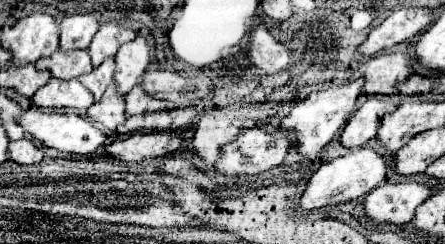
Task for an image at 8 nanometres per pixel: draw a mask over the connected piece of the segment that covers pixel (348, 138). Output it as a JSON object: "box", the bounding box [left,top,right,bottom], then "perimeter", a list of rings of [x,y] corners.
{"box":[340,97,396,149],"perimeter":[[[368,97],[368,101],[350,115],[350,119],[344,125],[344,131],[340,135],[340,143],[348,149],[362,147],[364,143],[368,143],[370,139],[376,137],[382,117],[386,113],[392,113],[394,109],[396,109],[396,105],[390,101]]]}

